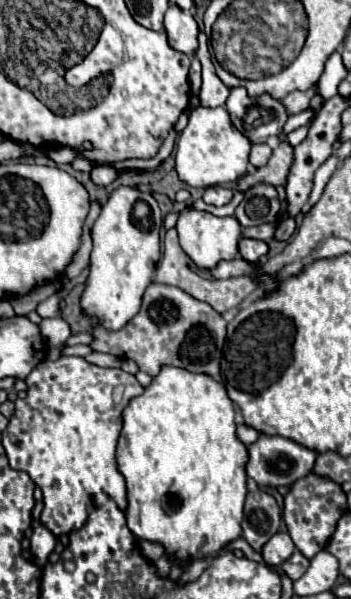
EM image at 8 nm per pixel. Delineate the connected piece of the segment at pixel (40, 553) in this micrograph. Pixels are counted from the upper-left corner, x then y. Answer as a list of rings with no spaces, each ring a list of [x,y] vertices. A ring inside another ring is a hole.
[[[37,522],[33,526],[33,536],[31,536],[33,562],[37,566],[45,566],[47,556],[53,552],[53,548],[55,548],[55,536],[53,536],[53,532],[43,522]]]

